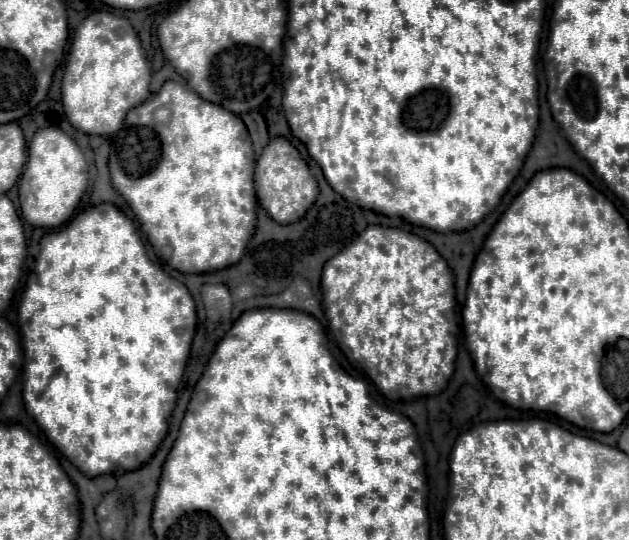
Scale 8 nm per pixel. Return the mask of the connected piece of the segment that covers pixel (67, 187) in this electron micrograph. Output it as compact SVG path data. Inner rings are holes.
M40 128L28 146L28 162L18 186L18 198L22 216L32 226L58 228L76 210L84 190L88 186L86 160L78 144L68 138L60 128Z

